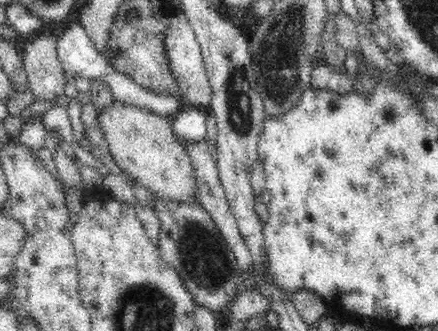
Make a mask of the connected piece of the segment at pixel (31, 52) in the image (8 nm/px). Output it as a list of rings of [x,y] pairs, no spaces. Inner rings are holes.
[[[44,32],[21,43],[27,87],[36,100],[56,100],[64,95],[66,80],[57,53],[57,34]]]

